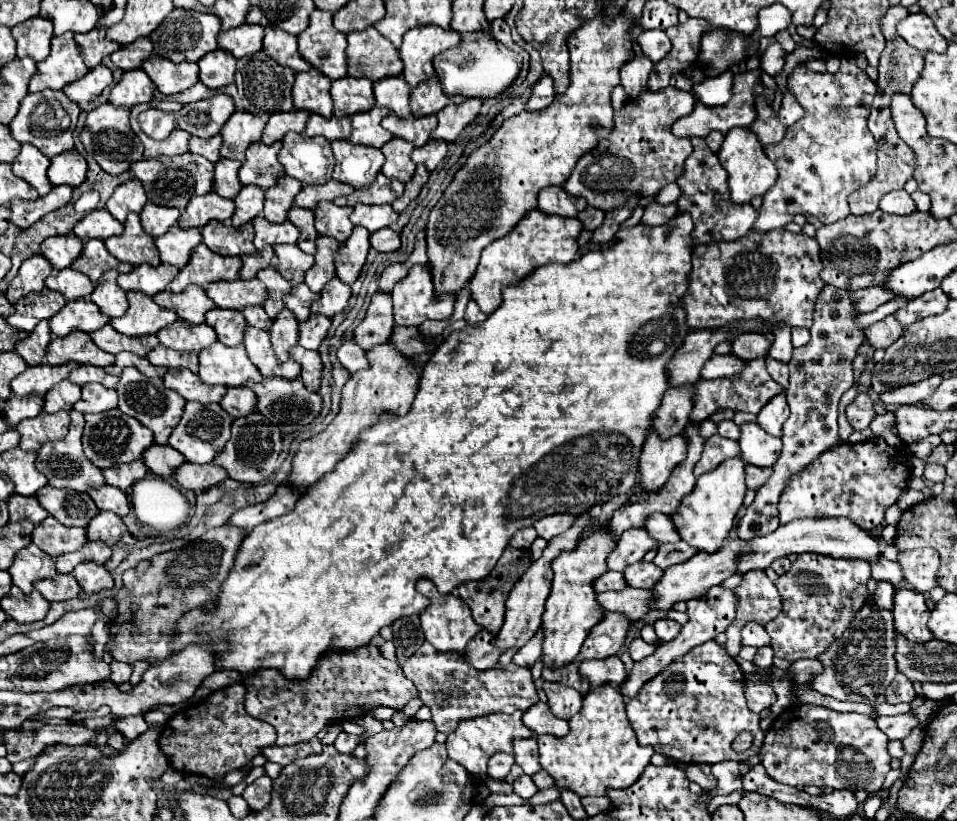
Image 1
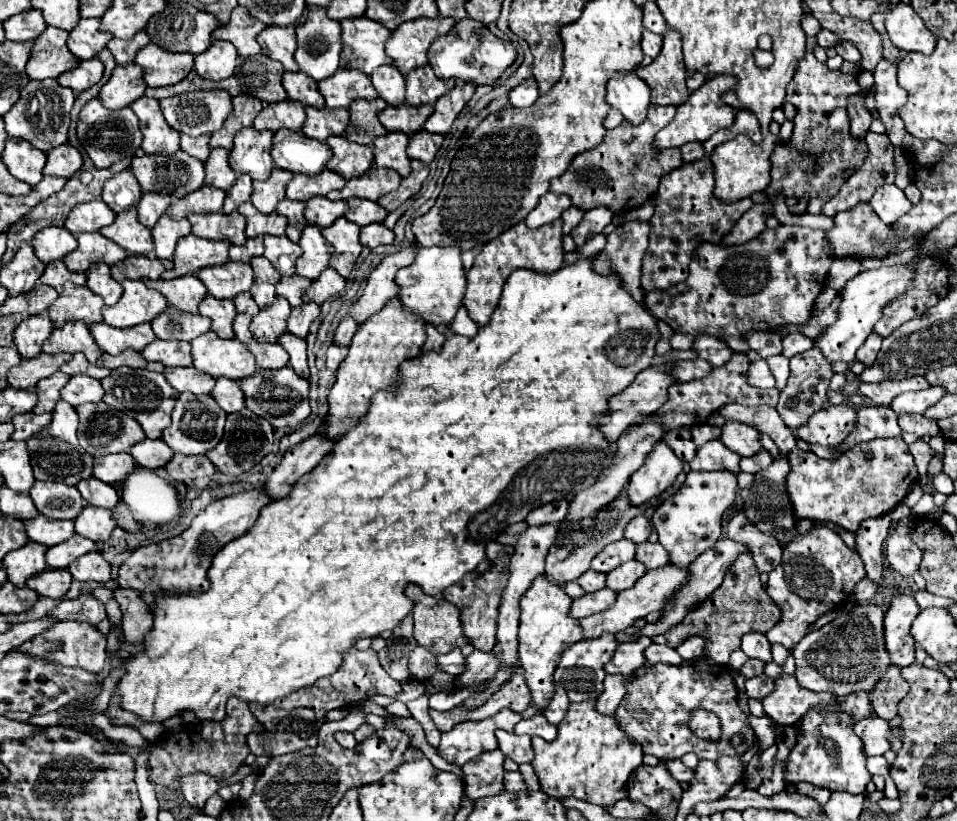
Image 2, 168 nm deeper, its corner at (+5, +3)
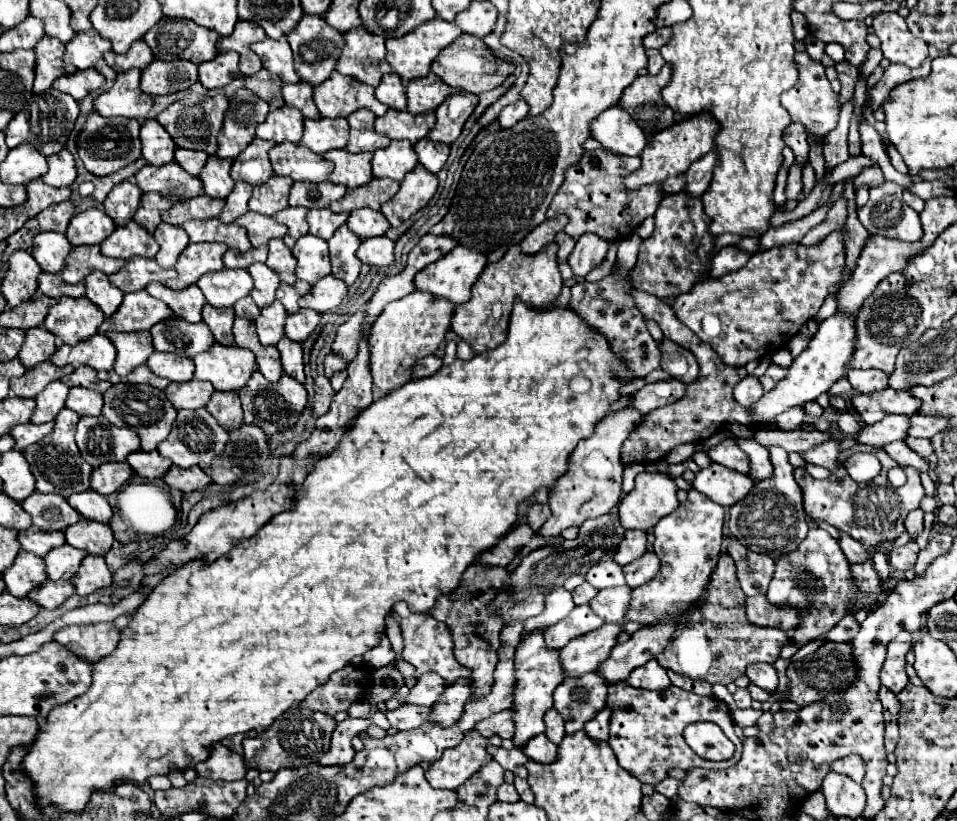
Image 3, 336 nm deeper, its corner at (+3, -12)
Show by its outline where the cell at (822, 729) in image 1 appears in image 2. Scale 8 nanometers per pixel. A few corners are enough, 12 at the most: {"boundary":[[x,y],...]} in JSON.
{"boundary":[[815,709],[789,755],[787,783],[865,793],[863,743],[847,717]]}

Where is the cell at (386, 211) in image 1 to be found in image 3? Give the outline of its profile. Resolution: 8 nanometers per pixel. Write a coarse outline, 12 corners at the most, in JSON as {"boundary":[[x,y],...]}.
{"boundary":[[361,208],[347,226],[359,238],[383,236],[391,224],[381,212]]}

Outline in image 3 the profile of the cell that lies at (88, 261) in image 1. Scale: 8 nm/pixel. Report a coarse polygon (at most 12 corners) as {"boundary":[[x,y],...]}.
{"boundary":[[99,246],[69,252],[65,282],[79,284],[95,270],[111,276],[125,260],[101,256]]}

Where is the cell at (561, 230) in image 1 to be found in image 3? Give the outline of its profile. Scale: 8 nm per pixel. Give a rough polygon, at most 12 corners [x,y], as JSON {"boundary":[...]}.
{"boundary":[[557,244],[511,246],[487,264],[451,330],[475,352],[501,344],[513,300],[551,304]]}

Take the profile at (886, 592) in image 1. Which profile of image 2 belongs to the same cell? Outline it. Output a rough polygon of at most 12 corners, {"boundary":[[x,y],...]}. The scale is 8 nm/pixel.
{"boundary":[[889,515],[863,519],[855,551],[867,577],[883,583],[883,543],[891,533]]}

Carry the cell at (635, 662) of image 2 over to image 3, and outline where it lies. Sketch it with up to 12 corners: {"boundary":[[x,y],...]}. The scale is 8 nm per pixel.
{"boundary":[[657,660],[635,668],[625,680],[633,688],[659,690],[671,682]]}

